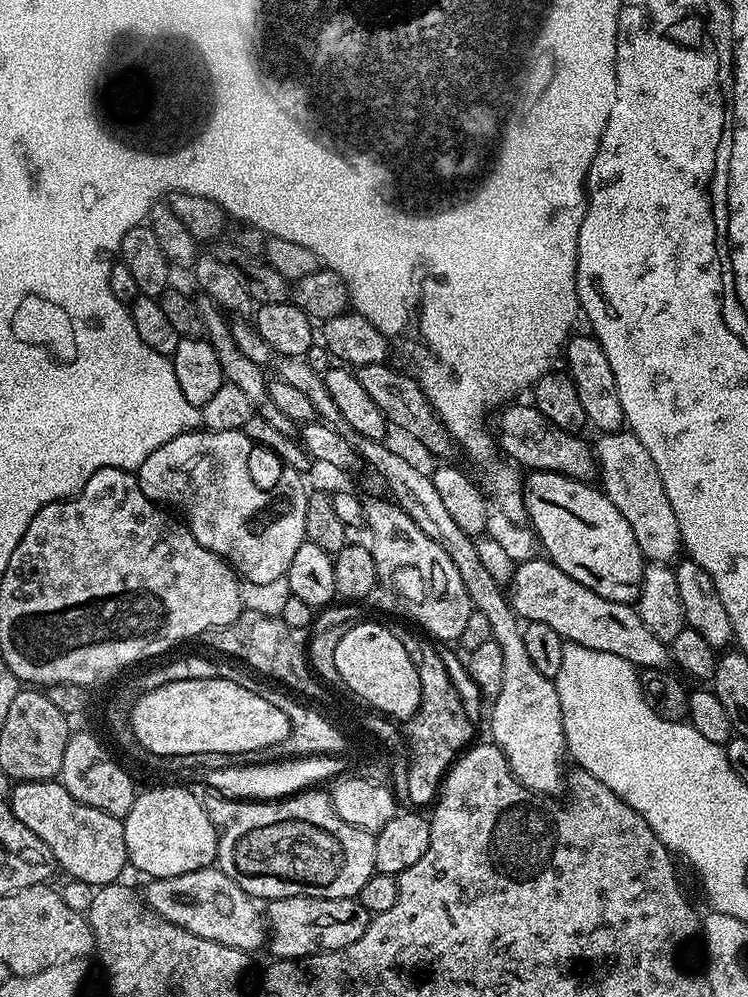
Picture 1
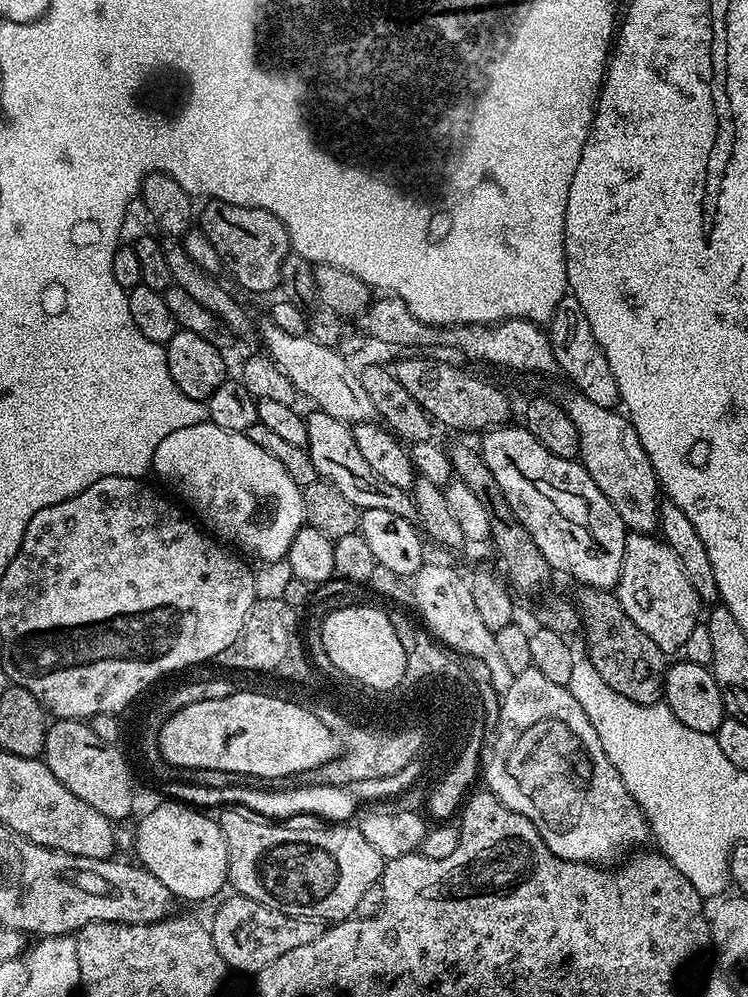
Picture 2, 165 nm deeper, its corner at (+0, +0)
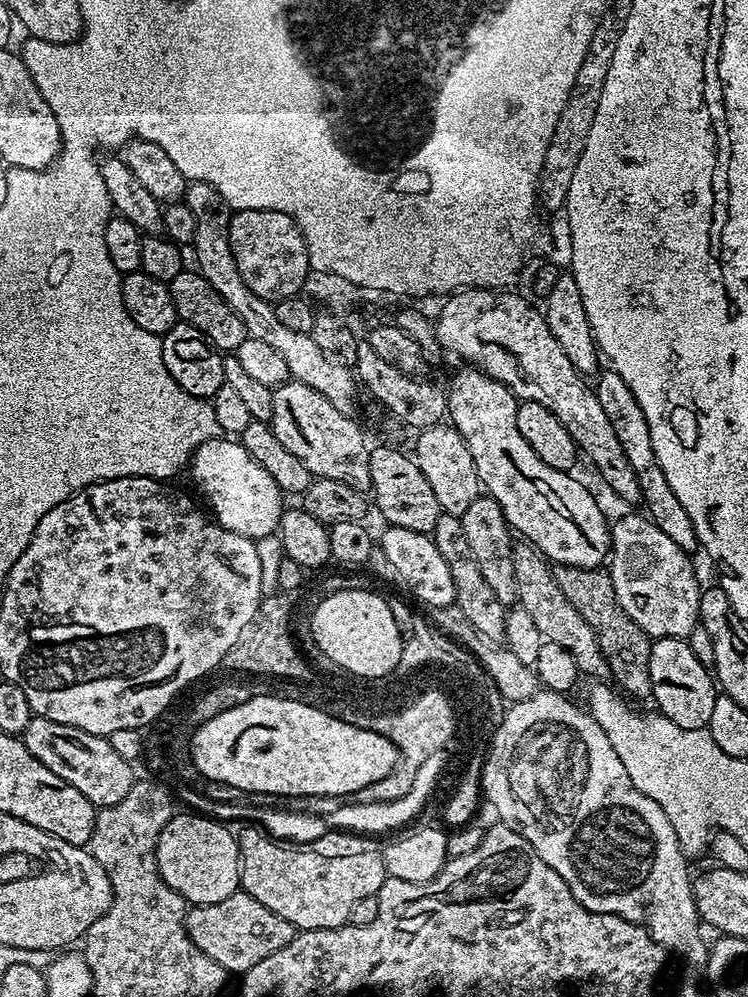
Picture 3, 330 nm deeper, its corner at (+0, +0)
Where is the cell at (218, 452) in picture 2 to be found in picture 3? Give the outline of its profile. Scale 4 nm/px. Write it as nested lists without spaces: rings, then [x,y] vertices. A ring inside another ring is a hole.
[[[217,438],[202,442],[202,446],[198,446],[192,455],[191,472],[197,490],[204,495],[203,503],[210,509],[216,523],[226,530],[257,541],[279,529],[286,507],[285,493],[280,491],[278,482],[274,482],[274,478],[270,478],[270,474],[262,470],[250,454],[246,454],[239,439]]]

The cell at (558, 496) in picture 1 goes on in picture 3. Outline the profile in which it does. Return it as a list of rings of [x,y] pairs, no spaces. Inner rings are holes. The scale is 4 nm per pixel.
[[[460,366],[452,376],[452,385],[447,385],[446,395],[447,419],[470,446],[483,491],[496,499],[509,525],[553,565],[601,567],[612,546],[609,517],[604,517],[591,490],[575,480],[572,472],[546,466],[530,450],[530,442],[518,434],[516,395],[475,366]]]

